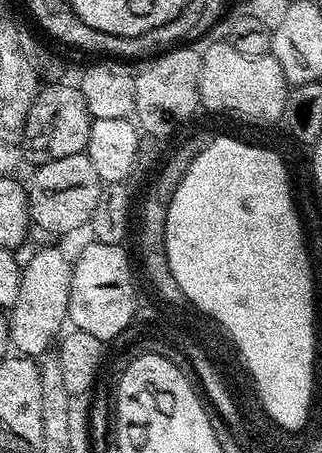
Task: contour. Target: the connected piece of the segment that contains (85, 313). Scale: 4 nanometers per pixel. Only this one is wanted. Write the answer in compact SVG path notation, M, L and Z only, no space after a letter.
M92 246L92 249L81 249L72 262L67 321L75 329L90 332L90 336L98 336L98 340L105 344L111 343L111 338L129 329L128 315L132 312L128 268L121 251L122 248Z

